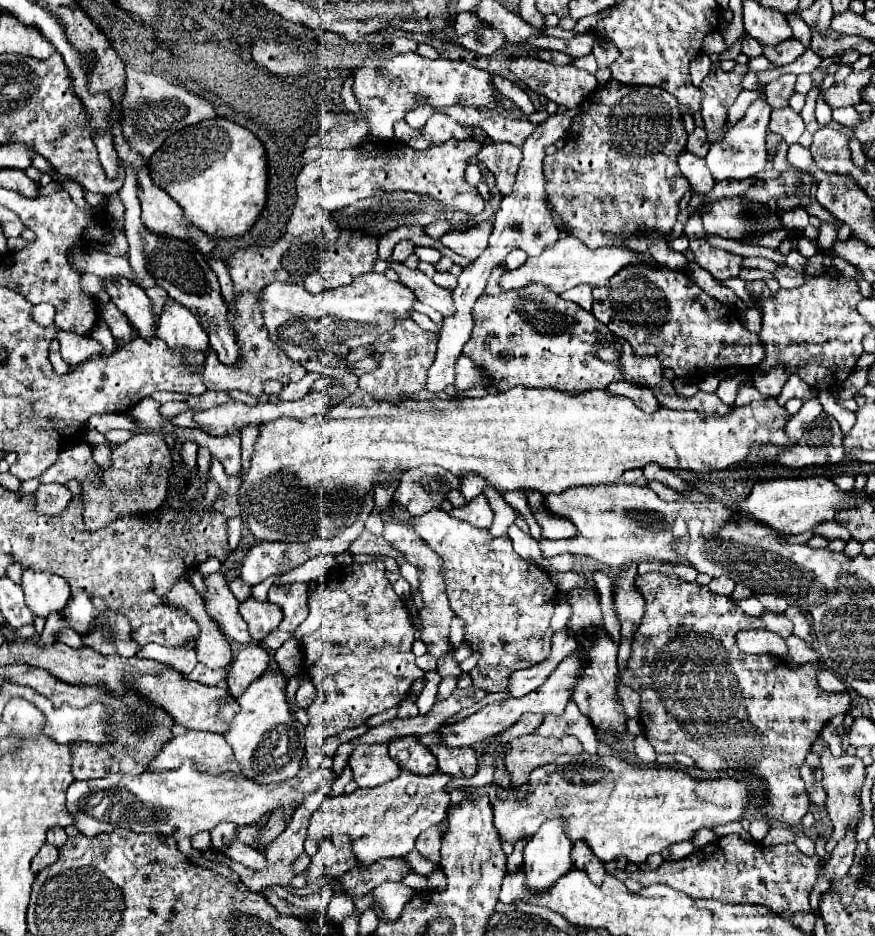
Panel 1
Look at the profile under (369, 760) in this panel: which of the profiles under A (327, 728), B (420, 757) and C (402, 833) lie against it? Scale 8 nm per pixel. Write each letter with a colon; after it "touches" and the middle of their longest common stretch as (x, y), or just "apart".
A: apart
B: touches (393, 759)
C: touches (381, 783)

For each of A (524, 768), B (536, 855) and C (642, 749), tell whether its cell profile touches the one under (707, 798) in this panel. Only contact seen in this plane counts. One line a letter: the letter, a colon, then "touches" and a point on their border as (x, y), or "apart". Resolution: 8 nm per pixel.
A: touches (554, 760)
B: touches (554, 818)
C: touches (648, 764)

